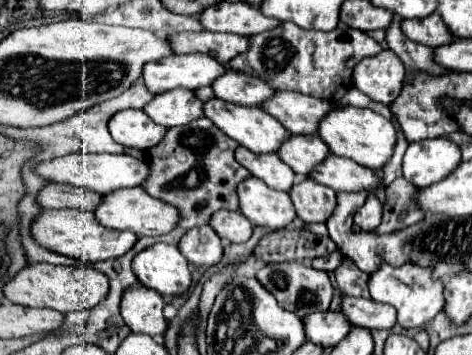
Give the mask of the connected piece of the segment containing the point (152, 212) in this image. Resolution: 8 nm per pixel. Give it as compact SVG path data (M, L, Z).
M129 187L129 189L119 189L119 191L111 191L109 195L103 195L101 203L95 207L95 219L109 229L117 229L117 231L131 231L137 237L141 235L163 235L169 233L171 229L175 229L179 215L177 209L151 197L147 191L143 191L143 187Z

